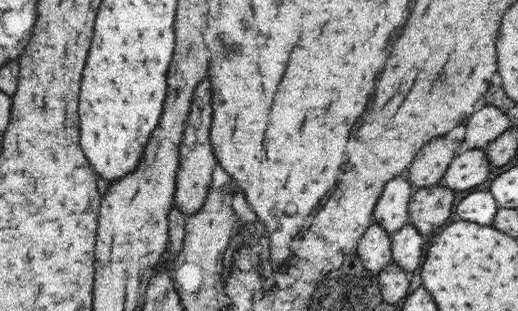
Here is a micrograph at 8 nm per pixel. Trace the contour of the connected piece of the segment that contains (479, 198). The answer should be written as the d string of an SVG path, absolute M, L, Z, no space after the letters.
M474 191L466 195L457 205L456 215L468 222L479 223L479 225L492 226L493 219L497 215L495 196L489 191Z

